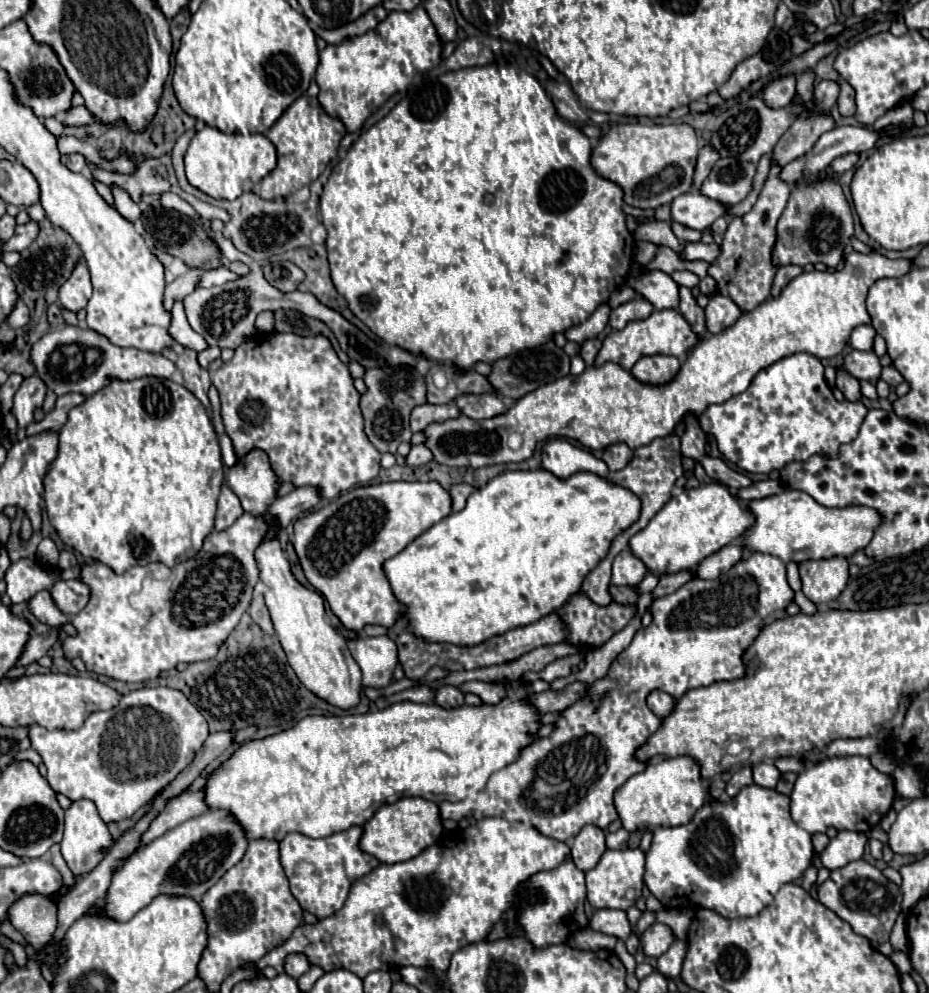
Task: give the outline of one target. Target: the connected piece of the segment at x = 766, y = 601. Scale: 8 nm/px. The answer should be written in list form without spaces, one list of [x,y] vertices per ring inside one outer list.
[[[744,553],[744,557],[722,577],[714,581],[694,579],[682,585],[682,589],[654,599],[650,605],[652,623],[646,629],[636,631],[632,643],[616,655],[606,677],[590,685],[586,697],[560,711],[560,717],[554,723],[554,731],[548,737],[522,747],[514,763],[496,771],[488,779],[486,787],[476,793],[474,803],[470,801],[472,817],[502,817],[506,821],[528,823],[544,837],[552,837],[564,843],[570,843],[570,839],[576,837],[584,825],[596,825],[600,829],[608,827],[608,823],[618,819],[612,803],[614,789],[646,767],[646,763],[634,759],[634,751],[662,723],[646,707],[646,693],[650,693],[650,689],[662,689],[664,693],[678,699],[690,689],[742,677],[742,653],[748,645],[754,643],[754,637],[758,637],[762,627],[786,615],[786,605],[792,599],[794,591],[786,581],[786,565],[778,561],[778,557],[762,553]]]

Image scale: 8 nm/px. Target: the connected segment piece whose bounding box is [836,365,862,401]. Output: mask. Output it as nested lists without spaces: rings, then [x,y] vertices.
[[[840,365],[836,367],[836,377],[838,377],[838,385],[836,385],[836,387],[844,393],[846,399],[850,399],[850,401],[858,401],[858,399],[862,397],[858,379],[852,377],[848,371],[844,371]]]

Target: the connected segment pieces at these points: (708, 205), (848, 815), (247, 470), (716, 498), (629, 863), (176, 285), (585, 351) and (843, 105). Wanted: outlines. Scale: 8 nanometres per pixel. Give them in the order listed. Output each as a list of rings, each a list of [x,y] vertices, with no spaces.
[[[690,191],[672,201],[672,219],[690,229],[704,231],[722,215],[728,215],[728,205],[720,201],[710,201],[702,193]]]
[[[826,757],[798,773],[794,789],[790,793],[790,817],[810,835],[826,833],[828,827],[834,827],[838,831],[850,829],[866,833],[880,823],[880,819],[892,807],[892,801],[892,777],[874,769],[868,757]]]
[[[252,449],[226,469],[226,485],[238,493],[246,513],[268,517],[270,505],[278,497],[280,481],[274,473],[268,453]]]
[[[720,483],[696,489],[684,489],[672,497],[652,519],[630,539],[630,551],[646,565],[648,571],[664,575],[696,567],[702,559],[734,543],[754,523],[752,513]]]
[[[624,849],[624,851],[606,851],[600,863],[586,871],[586,889],[588,889],[588,903],[594,909],[628,909],[636,903],[642,895],[644,885],[644,863],[646,855],[640,849]]]
[[[190,267],[186,275],[180,275],[180,277],[176,277],[172,283],[168,283],[168,285],[166,285],[166,295],[164,295],[164,305],[166,305],[166,309],[172,309],[174,301],[184,299],[186,295],[194,293],[194,289],[196,289],[198,283],[200,283],[202,273],[204,273],[204,269],[200,269],[200,267]]]
[[[598,337],[588,339],[588,341],[584,341],[584,343],[580,345],[580,357],[584,359],[584,363],[586,363],[588,367],[594,363],[594,357],[596,357],[596,353],[598,353],[600,347],[602,347],[602,341],[600,341]]]
[[[840,79],[840,95],[838,95],[838,111],[842,117],[854,117],[856,103],[854,103],[854,89]]]

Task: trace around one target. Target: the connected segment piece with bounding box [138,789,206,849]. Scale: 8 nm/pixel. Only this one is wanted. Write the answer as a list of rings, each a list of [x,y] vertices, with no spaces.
[[[202,789],[192,791],[192,793],[182,793],[178,799],[170,801],[148,825],[148,829],[140,835],[140,845],[138,849],[142,849],[144,845],[148,845],[150,841],[154,841],[156,837],[164,835],[168,829],[198,817],[200,813],[206,813],[206,803],[202,801]]]

